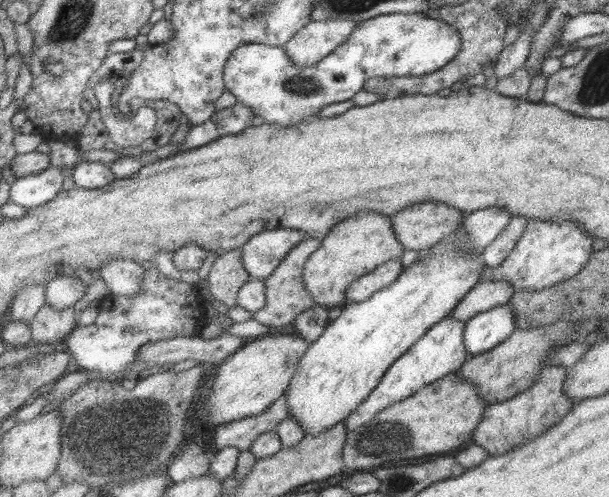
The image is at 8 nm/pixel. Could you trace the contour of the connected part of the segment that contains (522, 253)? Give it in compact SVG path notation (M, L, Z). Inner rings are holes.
M527 219L525 231L518 237L515 247L510 249L498 268L484 268L484 272L480 272L480 281L506 281L514 286L514 291L532 292L549 288L582 270L590 256L592 241L593 238L571 220Z

